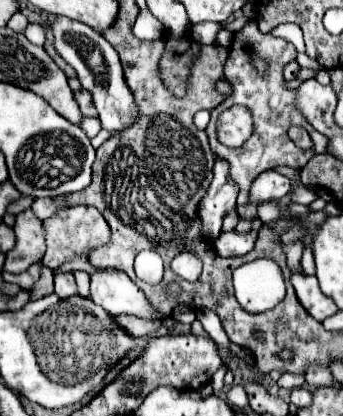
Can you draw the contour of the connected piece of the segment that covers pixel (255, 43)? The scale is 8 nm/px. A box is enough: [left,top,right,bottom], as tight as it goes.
[206,22,326,206]

